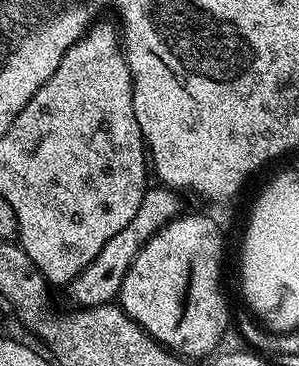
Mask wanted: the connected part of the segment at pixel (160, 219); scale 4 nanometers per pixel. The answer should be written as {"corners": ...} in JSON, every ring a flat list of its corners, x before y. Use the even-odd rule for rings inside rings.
{"corners":[[148,188,147,194,141,199,141,207,137,207,137,215,133,215,133,219,129,219,129,223,125,223,125,227,121,227,121,231,117,231,117,235,113,235,113,239,109,239,109,243,105,243,105,247,101,247,101,251,97,251,97,259,93,259,93,263,89,263,89,267,82,269,78,277,74,277,69,282,71,297,75,300,76,306,88,309,97,305,112,304,119,296,121,283,125,279,133,259,137,259,137,255,145,247,145,243,155,232,180,216,180,194,174,189,158,188]]}

